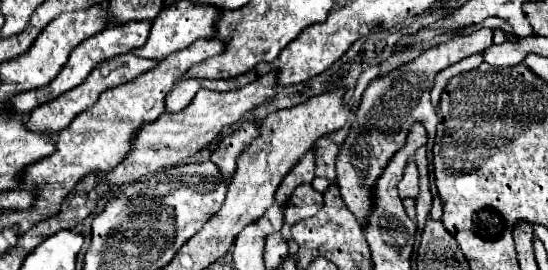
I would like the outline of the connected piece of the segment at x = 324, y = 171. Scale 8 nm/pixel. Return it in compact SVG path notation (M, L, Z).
M323 137L315 143L315 153L317 153L317 167L315 167L316 177L325 177L335 181L335 160L339 152L339 146L330 137Z

